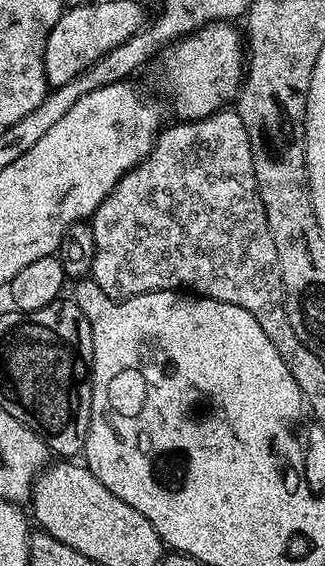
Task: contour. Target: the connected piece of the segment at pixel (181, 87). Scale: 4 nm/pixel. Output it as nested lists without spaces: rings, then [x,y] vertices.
[[[226,19],[212,20],[179,39],[157,56],[155,84],[171,99],[180,121],[200,120],[226,109],[236,99],[245,75],[245,40]]]

